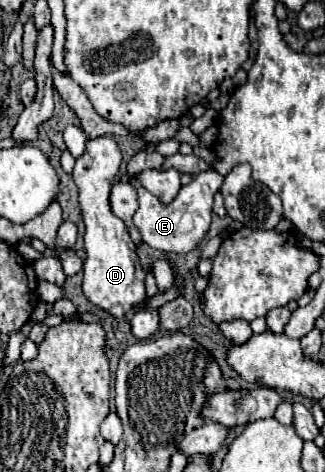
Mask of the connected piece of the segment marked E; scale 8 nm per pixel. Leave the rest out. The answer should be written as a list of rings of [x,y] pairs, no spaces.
[[[213,169],[195,175],[189,185],[181,187],[179,195],[169,205],[163,205],[141,183],[135,183],[135,179],[131,179],[131,185],[137,189],[137,195],[139,195],[139,209],[133,215],[133,223],[139,229],[141,239],[147,245],[151,245],[153,249],[163,251],[163,253],[189,253],[205,237],[205,233],[211,225],[213,197],[217,191],[221,191],[223,177],[219,173],[215,173]]]

